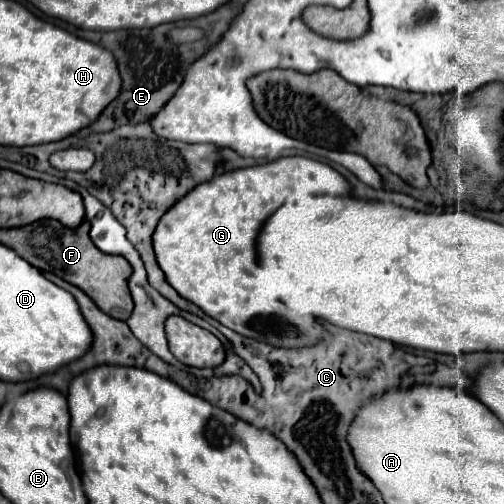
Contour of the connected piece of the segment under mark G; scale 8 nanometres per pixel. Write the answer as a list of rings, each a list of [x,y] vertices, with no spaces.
[[[279,157],[271,163],[257,165],[257,167],[243,167],[235,169],[223,175],[215,175],[209,183],[201,183],[201,187],[193,187],[185,199],[179,199],[173,203],[169,211],[161,217],[161,223],[157,223],[157,231],[153,231],[153,251],[157,265],[165,273],[165,279],[169,279],[169,285],[187,301],[201,307],[209,317],[217,319],[225,327],[253,339],[267,339],[273,347],[307,347],[321,339],[321,325],[315,321],[315,317],[305,317],[297,321],[289,321],[293,329],[283,327],[281,311],[273,313],[267,307],[261,305],[255,293],[251,293],[251,271],[257,267],[255,263],[255,237],[265,223],[267,217],[275,213],[275,209],[281,207],[281,199],[285,199],[289,193],[313,193],[313,195],[349,195],[351,185],[345,181],[343,175],[339,175],[329,165],[307,159],[307,157]]]

